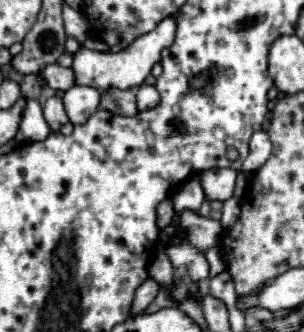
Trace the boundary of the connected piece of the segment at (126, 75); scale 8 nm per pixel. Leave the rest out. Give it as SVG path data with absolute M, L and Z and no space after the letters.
M169 16L165 20L159 22L159 26L149 32L139 36L135 42L131 42L127 48L111 54L111 52L91 52L87 48L81 46L81 50L73 56L73 76L75 76L75 84L79 86L91 86L97 88L101 92L105 92L107 88L137 88L143 84L143 80L149 76L151 68L155 62L159 62L161 58L161 50L167 48L175 38L175 18Z

